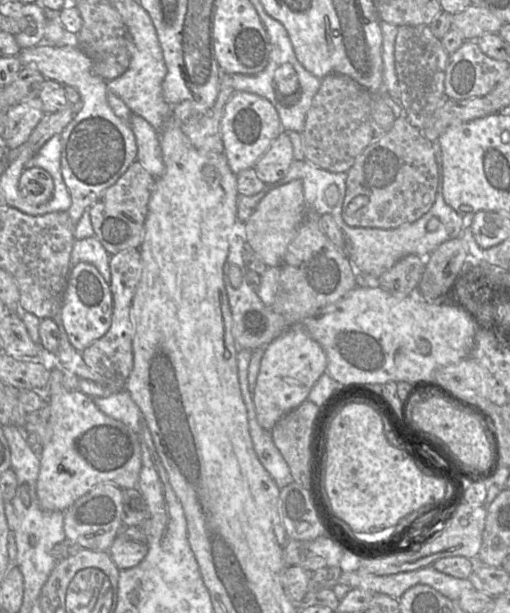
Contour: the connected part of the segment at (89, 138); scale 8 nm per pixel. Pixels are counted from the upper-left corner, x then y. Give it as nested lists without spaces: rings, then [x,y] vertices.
[[[40,43],[21,49],[18,55],[23,67],[36,68],[46,79],[64,86],[74,87],[83,103],[81,110],[61,133],[61,173],[71,196],[69,217],[75,226],[85,210],[88,210],[112,186],[137,158],[137,145],[130,126],[115,115],[107,101],[107,82],[94,72],[91,60],[77,45],[55,46]]]

